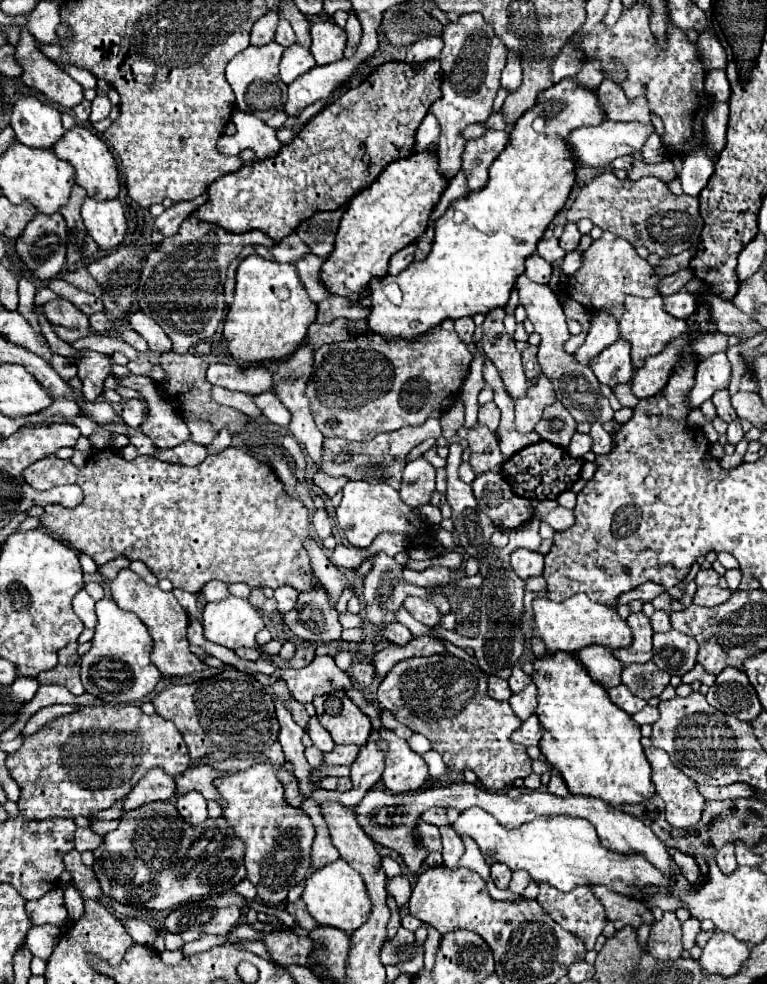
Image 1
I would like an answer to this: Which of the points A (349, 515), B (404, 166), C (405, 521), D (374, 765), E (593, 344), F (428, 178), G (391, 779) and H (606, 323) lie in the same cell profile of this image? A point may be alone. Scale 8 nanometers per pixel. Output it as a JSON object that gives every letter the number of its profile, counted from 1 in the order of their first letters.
{"A":1,"B":2,"C":1,"D":3,"E":4,"F":2,"G":5,"H":4}

